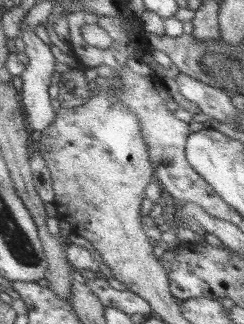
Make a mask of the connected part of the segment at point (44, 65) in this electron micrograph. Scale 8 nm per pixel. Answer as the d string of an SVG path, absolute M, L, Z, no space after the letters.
M20 22L20 34L18 35L23 39L25 43L25 53L27 54L27 65L20 73L22 79L23 88L20 92L20 103L25 117L27 117L27 123L33 131L43 131L47 129L54 122L57 111L53 109L51 105L51 99L49 98L49 85L51 77L55 73L56 59L51 53L51 49L47 43L44 43L36 34L35 30L25 22Z

